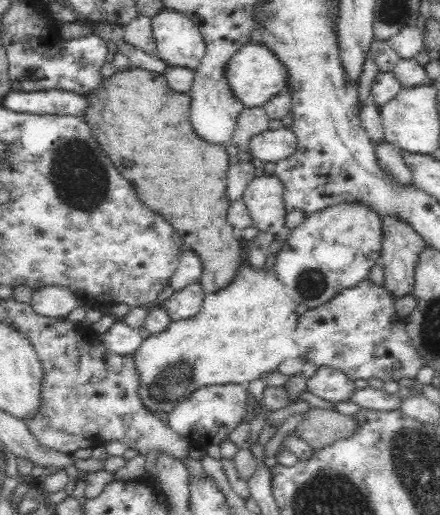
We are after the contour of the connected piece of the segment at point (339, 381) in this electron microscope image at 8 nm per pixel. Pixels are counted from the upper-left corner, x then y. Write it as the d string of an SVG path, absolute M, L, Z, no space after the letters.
M320 365L316 373L307 377L306 389L320 399L335 402L347 400L348 394L356 388L354 380L342 370Z

